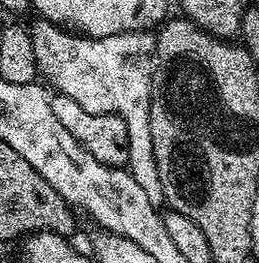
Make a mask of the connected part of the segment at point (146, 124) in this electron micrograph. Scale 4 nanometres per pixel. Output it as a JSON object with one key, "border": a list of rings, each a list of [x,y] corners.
{"border":[[[36,20],[30,26],[30,33],[39,77],[55,93],[70,96],[70,100],[82,104],[86,112],[117,114],[123,120],[128,133],[126,169],[134,176],[134,180],[138,180],[142,192],[146,192],[152,202],[163,203],[162,180],[158,180],[158,164],[154,160],[154,140],[150,140],[150,100],[156,34],[135,30],[122,32],[118,36],[89,38],[43,20]]]}

